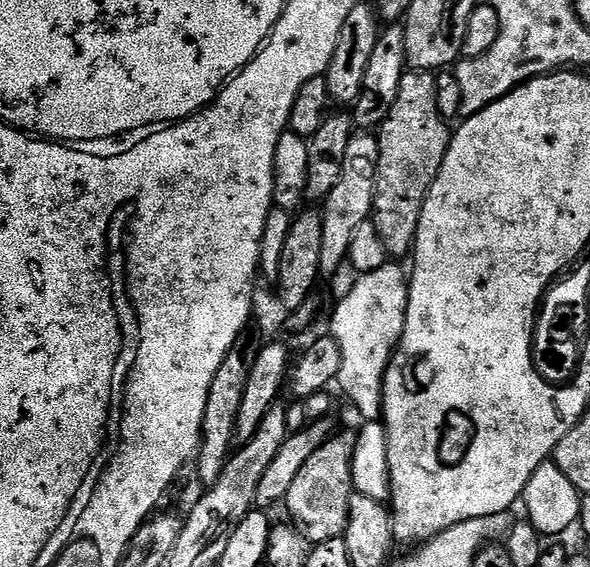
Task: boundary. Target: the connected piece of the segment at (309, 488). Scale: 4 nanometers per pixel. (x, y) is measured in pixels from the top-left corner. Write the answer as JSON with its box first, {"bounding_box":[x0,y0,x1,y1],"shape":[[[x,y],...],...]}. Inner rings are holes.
{"bounding_box":[286,430,356,545],"shape":[[[341,430],[306,461],[306,466],[298,472],[294,485],[290,485],[290,493],[286,500],[287,518],[298,534],[308,544],[315,545],[322,541],[339,539],[344,534],[350,513],[350,497],[352,489],[352,458],[356,448],[356,435]]]}

